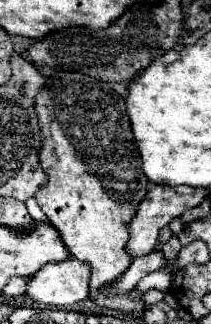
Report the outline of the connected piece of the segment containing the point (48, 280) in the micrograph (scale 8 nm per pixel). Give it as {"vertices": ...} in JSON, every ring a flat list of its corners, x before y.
{"vertices":[[70,257,60,263,46,263,26,285,26,297,54,307,72,307,84,301,90,281,90,267]]}

